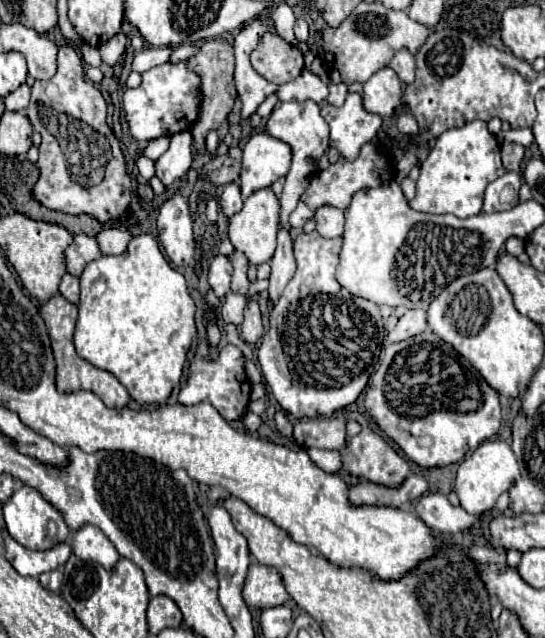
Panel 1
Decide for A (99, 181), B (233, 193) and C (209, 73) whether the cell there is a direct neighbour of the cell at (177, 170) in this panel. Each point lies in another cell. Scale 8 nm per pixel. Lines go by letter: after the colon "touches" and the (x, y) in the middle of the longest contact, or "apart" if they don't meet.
A: apart
B: apart
C: touches (191, 141)

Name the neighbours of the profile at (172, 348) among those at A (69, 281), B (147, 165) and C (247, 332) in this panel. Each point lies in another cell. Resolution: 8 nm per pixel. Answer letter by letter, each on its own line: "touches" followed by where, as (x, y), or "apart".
A: touches (79, 290)
B: apart
C: apart

